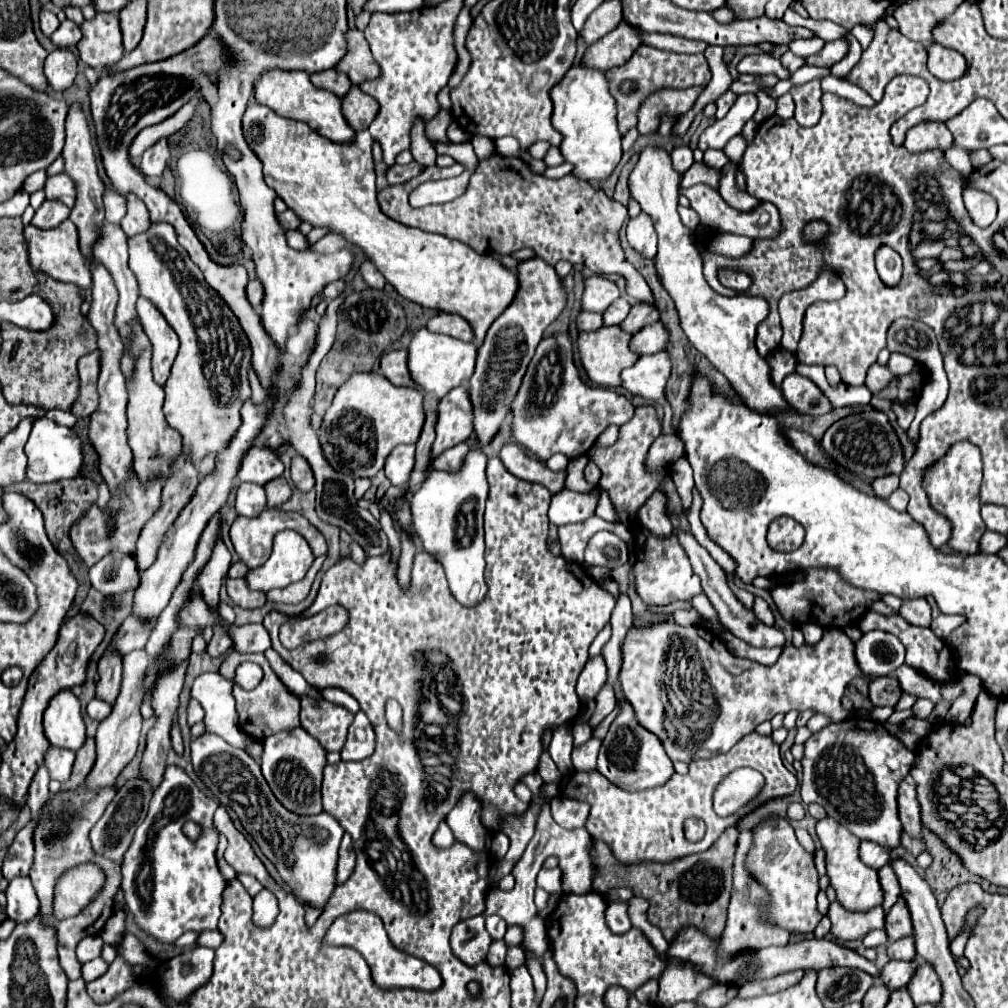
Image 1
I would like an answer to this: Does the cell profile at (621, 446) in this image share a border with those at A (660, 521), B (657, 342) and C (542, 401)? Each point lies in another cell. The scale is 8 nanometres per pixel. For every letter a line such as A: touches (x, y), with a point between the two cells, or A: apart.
A: touches (644, 502)
B: apart
C: touches (629, 419)

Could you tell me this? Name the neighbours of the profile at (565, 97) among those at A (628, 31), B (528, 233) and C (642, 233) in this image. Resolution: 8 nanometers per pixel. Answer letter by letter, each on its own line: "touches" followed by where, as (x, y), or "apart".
A: touches (592, 67)
B: touches (582, 180)
C: apart

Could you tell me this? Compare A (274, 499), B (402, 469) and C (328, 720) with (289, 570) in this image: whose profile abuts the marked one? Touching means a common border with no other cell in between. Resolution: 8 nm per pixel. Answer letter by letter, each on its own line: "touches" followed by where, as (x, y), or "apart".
A: apart
B: apart
C: apart

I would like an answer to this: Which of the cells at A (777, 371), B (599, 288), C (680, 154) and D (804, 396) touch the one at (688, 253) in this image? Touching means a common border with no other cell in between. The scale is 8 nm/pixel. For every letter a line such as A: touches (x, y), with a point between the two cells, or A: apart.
A: touches (770, 373)
B: apart
C: touches (673, 165)
D: touches (785, 399)

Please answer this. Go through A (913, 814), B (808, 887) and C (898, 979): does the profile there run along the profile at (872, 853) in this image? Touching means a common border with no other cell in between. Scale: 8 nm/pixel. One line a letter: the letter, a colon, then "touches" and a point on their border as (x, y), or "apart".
A: apart
B: apart
C: apart

